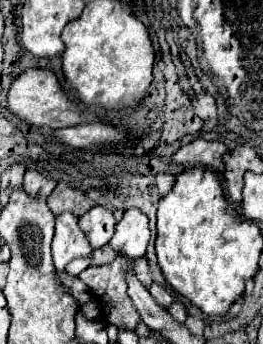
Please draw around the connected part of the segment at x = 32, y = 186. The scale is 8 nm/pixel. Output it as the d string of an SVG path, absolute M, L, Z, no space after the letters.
M28 169L26 175L24 175L24 189L32 195L32 197L42 197L46 199L52 189L56 187L56 181L54 179L46 179L44 175L40 175L38 171L32 171Z

